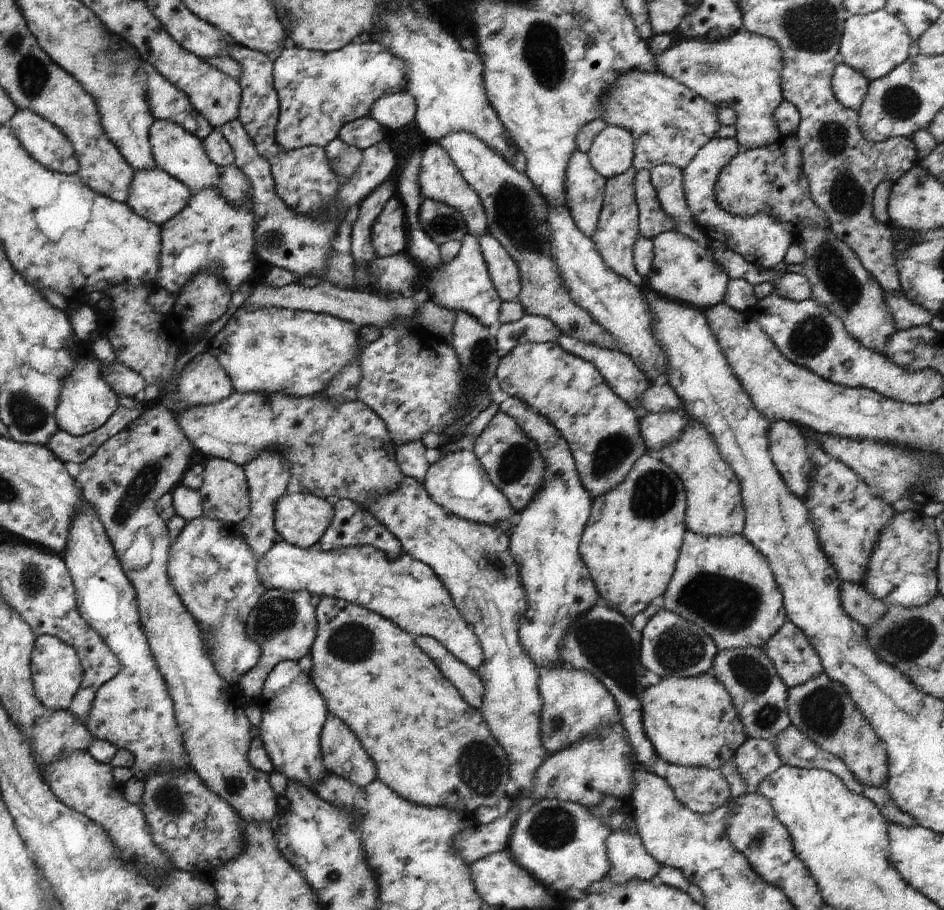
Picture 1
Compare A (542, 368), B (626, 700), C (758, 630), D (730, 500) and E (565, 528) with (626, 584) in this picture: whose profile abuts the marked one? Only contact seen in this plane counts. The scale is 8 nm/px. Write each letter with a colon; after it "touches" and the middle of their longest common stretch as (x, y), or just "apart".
A: touches (622, 479)
B: touches (618, 613)
C: touches (674, 564)
D: touches (681, 486)
E: touches (580, 556)

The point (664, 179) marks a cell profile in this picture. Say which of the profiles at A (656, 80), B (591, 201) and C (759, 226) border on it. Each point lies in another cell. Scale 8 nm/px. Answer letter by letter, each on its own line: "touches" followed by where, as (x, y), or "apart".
A: touches (666, 163)
B: apart
C: touches (684, 196)

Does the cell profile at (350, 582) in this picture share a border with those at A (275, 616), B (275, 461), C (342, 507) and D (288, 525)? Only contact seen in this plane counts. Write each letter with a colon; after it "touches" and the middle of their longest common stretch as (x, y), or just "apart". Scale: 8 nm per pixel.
A: touches (289, 590)
B: touches (265, 550)
C: touches (358, 545)
D: touches (294, 545)

